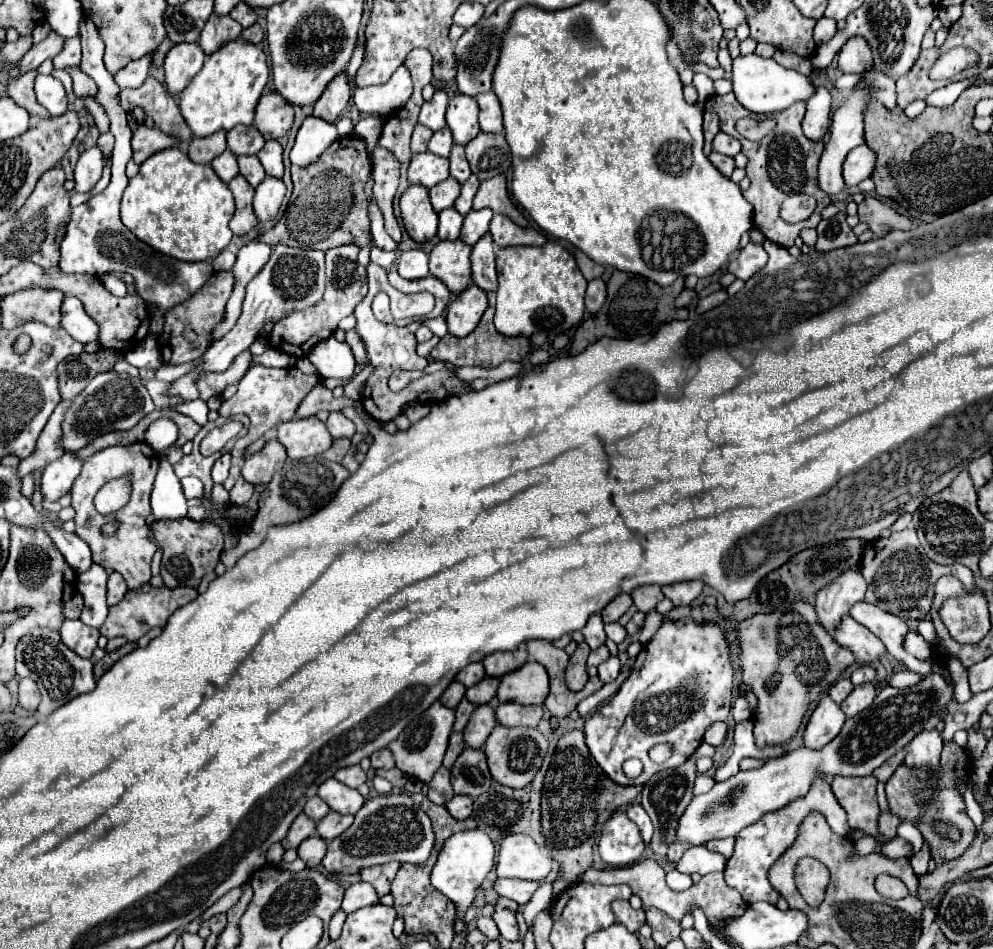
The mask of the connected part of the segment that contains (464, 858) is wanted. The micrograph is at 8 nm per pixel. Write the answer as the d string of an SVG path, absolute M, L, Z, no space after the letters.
M465 830L459 834L453 834L443 850L439 852L437 864L433 868L431 874L431 884L443 892L455 906L459 912L465 912L467 908L471 908L477 888L481 886L481 882L487 878L487 874L493 868L493 858L495 858L495 846L493 840L481 832L481 830Z

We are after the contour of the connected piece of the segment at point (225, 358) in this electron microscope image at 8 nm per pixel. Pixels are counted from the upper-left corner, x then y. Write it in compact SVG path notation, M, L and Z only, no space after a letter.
M275 246L271 252L269 262L265 264L265 268L249 282L247 286L247 296L243 302L243 312L235 324L235 328L221 340L217 340L205 354L205 366L199 372L189 372L187 376L175 380L171 384L169 394L179 394L185 400L197 400L199 398L199 390L195 386L195 380L203 374L203 372L221 372L227 370L231 366L231 362L235 360L237 354L241 354L243 350L247 350L255 338L261 334L263 326L267 320L281 320L283 316L287 316L293 310L303 310L307 306L313 306L321 300L325 290L325 254L319 250L303 250L303 248L289 248L289 246Z

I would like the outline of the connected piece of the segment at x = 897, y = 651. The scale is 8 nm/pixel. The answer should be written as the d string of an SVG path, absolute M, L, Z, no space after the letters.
M859 602L851 608L851 616L863 624L865 628L869 628L877 638L883 640L883 644L887 646L889 654L893 658L897 658L899 662L903 662L909 670L921 674L923 678L931 672L931 664L929 662L919 662L917 658L909 656L903 648L903 640L909 632L905 620L899 620L897 616L891 616L889 612L883 612L881 608L877 608L875 604L867 604L867 602Z

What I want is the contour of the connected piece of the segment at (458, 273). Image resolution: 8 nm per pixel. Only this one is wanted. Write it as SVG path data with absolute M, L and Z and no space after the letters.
M443 240L429 254L431 274L439 278L453 294L463 292L471 284L469 252L471 246L463 244L461 240Z

